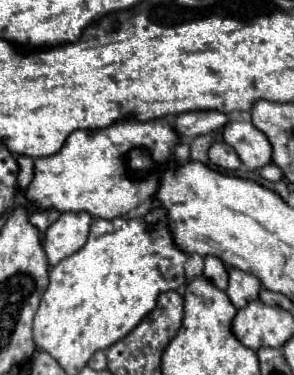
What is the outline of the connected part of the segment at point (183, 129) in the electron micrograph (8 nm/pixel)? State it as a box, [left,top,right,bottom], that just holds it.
[176,111,228,137]

